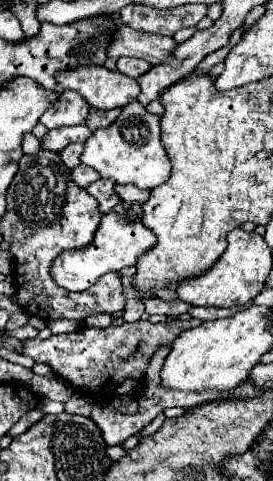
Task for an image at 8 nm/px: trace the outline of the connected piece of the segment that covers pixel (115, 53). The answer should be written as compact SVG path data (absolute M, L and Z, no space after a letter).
M123 26L117 32L117 40L113 48L109 48L109 70L115 70L115 62L119 56L137 57L147 60L152 66L171 62L177 42L167 36L145 36L141 32L133 32L131 28Z

